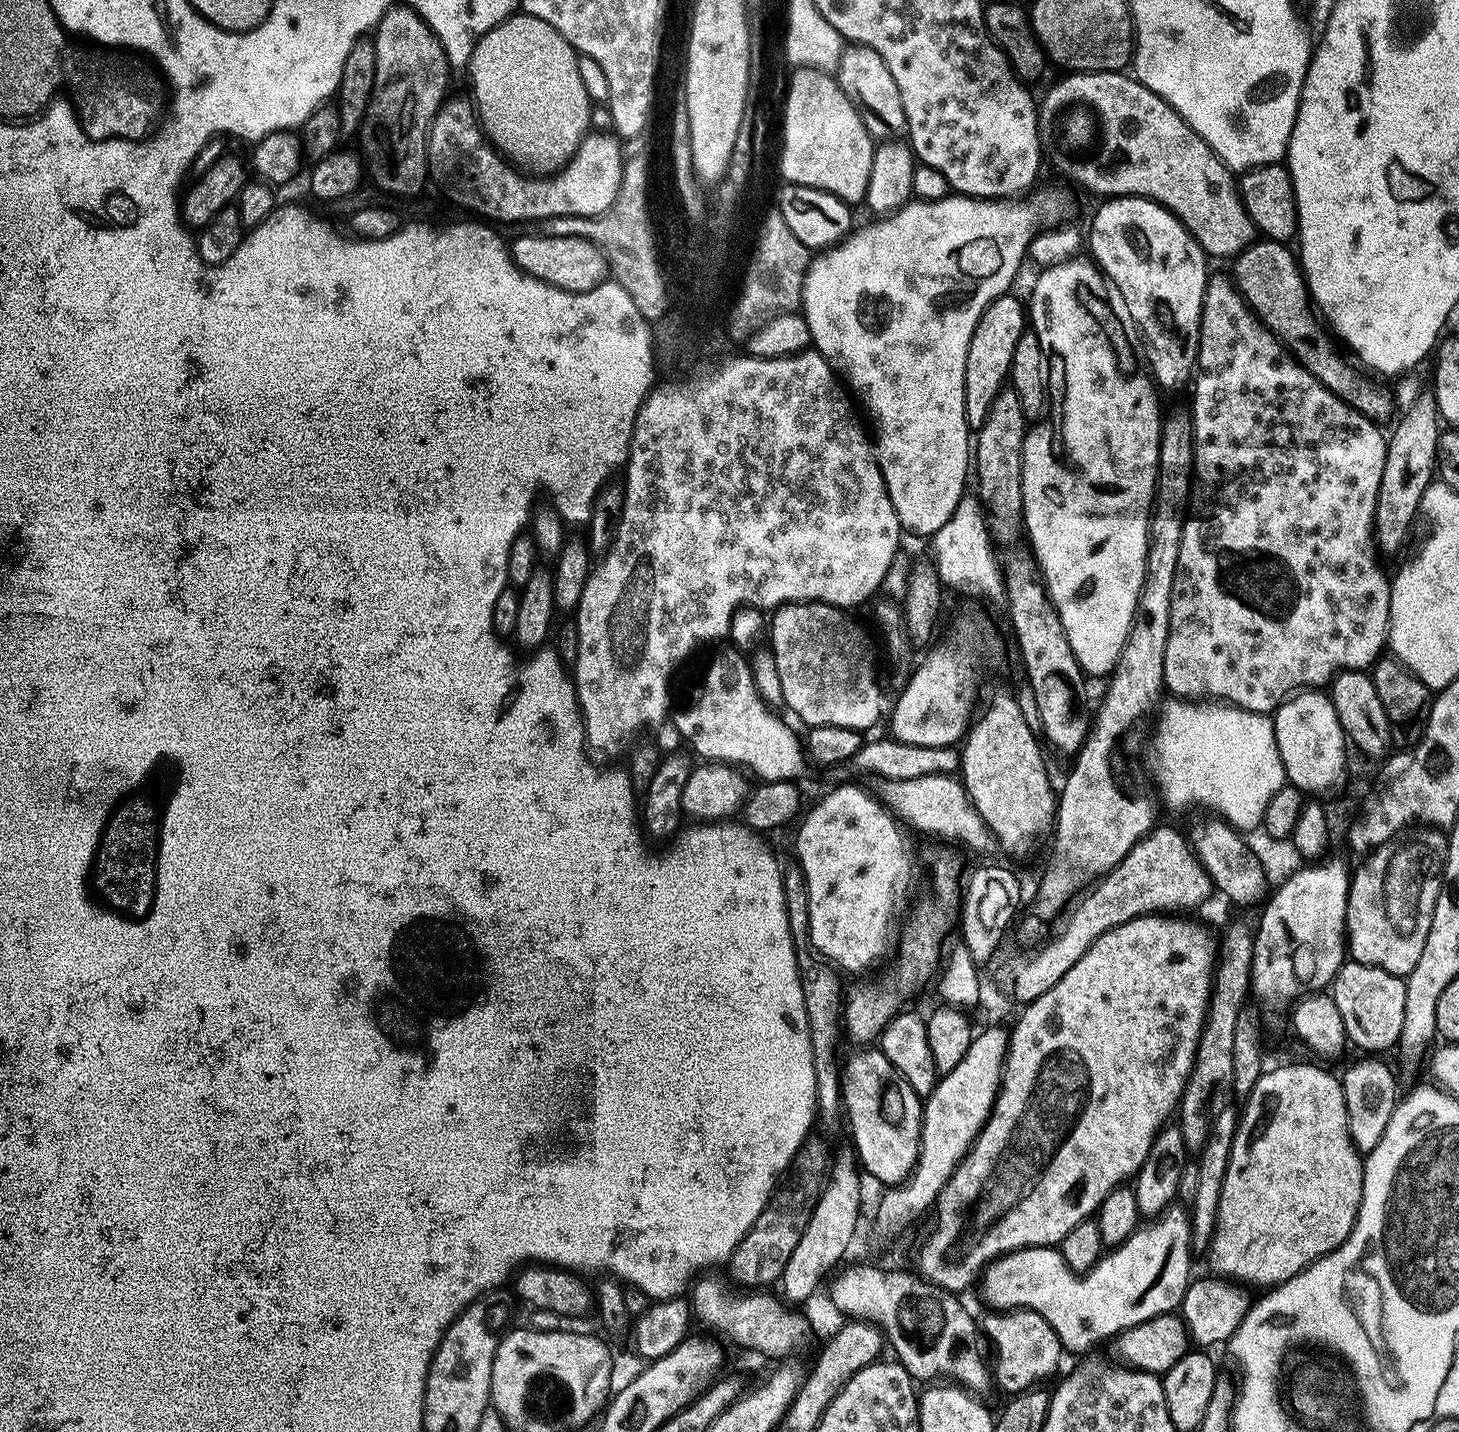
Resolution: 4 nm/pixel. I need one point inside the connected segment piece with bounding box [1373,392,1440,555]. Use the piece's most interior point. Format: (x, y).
(1410, 467)

